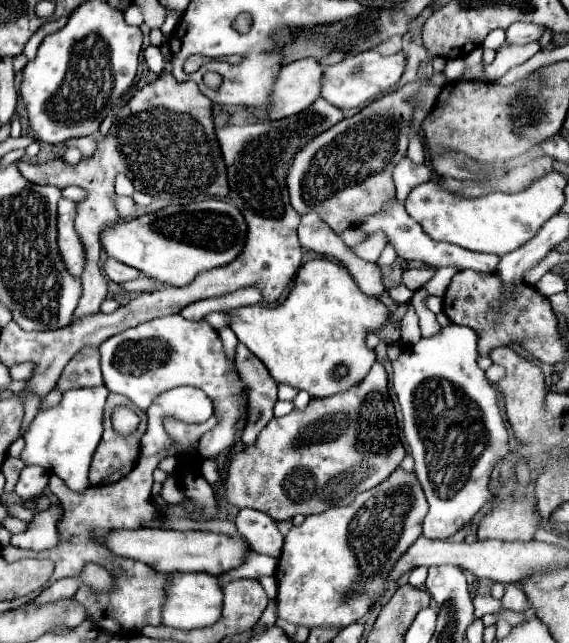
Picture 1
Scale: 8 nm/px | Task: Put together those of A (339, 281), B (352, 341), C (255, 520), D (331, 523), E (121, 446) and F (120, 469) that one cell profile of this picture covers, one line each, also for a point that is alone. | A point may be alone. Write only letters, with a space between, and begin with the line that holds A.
A B
C
D
E F

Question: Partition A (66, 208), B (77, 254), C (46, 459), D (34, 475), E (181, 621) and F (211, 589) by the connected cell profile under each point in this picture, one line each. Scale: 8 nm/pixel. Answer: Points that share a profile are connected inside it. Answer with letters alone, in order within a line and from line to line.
A B
C
D
E F

